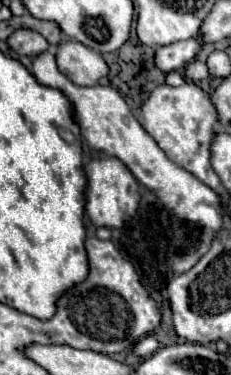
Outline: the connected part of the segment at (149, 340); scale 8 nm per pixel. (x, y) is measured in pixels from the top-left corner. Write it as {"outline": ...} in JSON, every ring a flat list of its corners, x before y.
{"outline":[[151,335,145,336,134,345,133,352,140,358,152,356,159,348,158,341]]}

